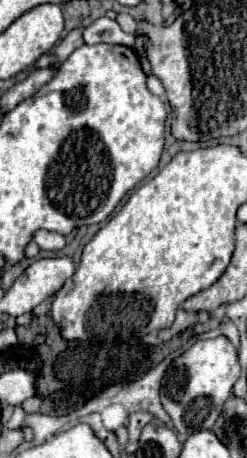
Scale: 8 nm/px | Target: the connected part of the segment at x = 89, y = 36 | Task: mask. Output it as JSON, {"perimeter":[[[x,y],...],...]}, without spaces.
{"perimeter":[[[99,17],[95,23],[91,23],[85,31],[83,31],[85,43],[87,45],[95,45],[95,43],[117,43],[117,45],[127,45],[131,47],[135,43],[135,37],[121,31],[121,27],[109,19],[109,17]]]}

